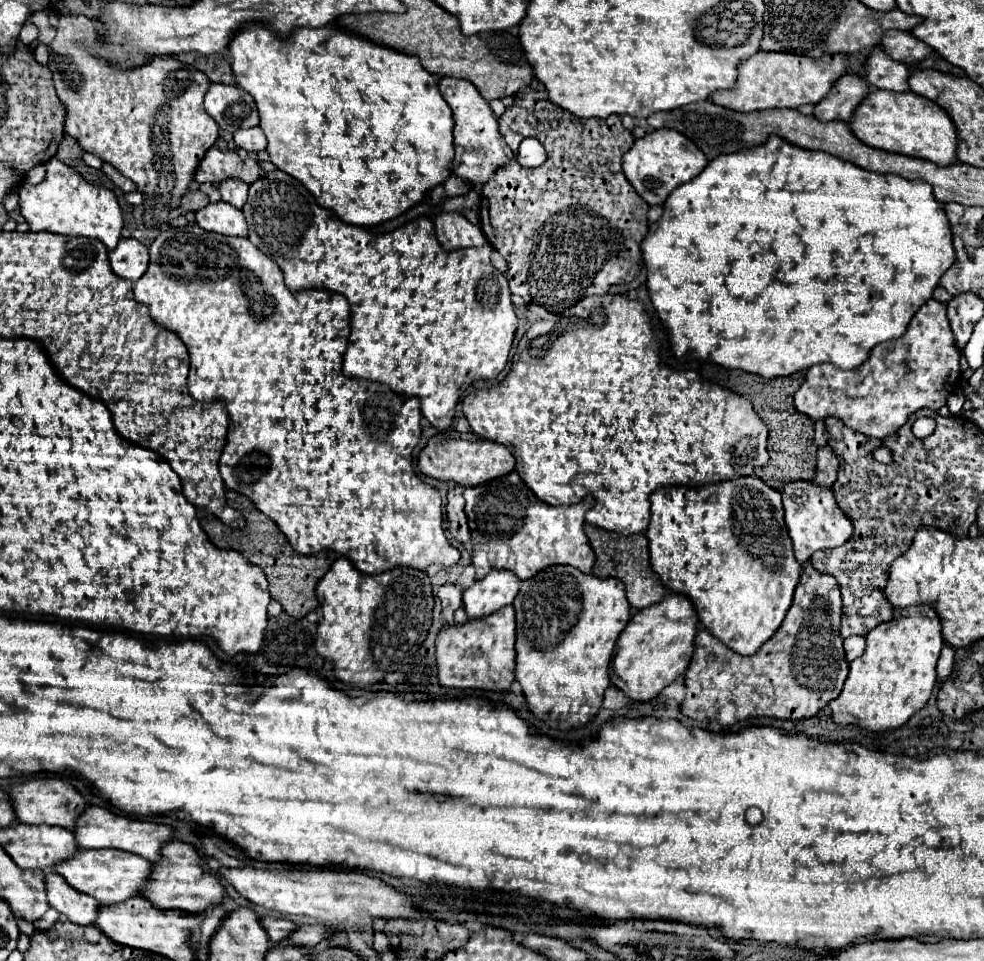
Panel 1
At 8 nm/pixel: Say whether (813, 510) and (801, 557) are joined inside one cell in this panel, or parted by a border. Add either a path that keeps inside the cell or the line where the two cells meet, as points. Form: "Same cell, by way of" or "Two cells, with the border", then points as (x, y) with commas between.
Same cell, by way of (796, 529)

